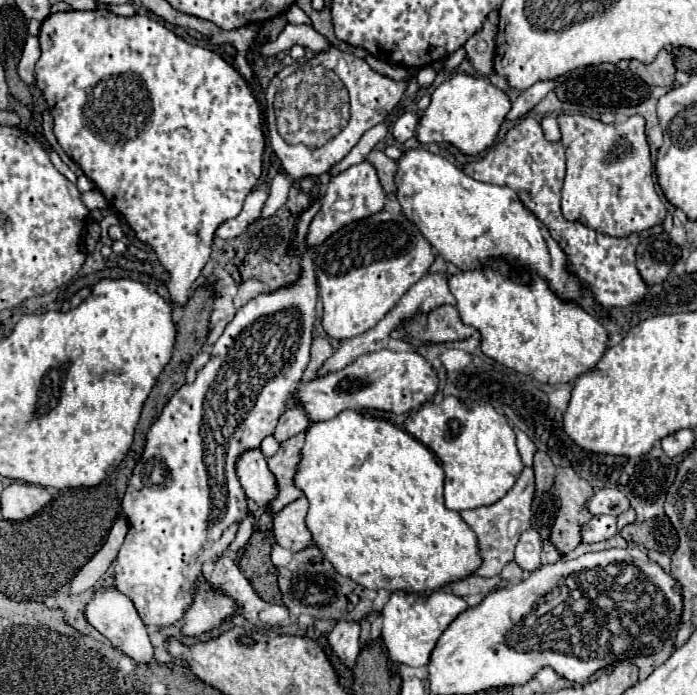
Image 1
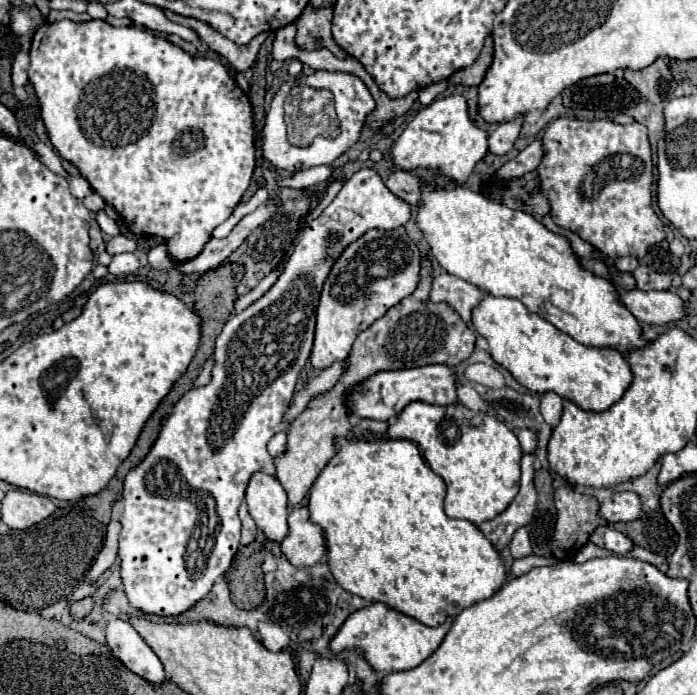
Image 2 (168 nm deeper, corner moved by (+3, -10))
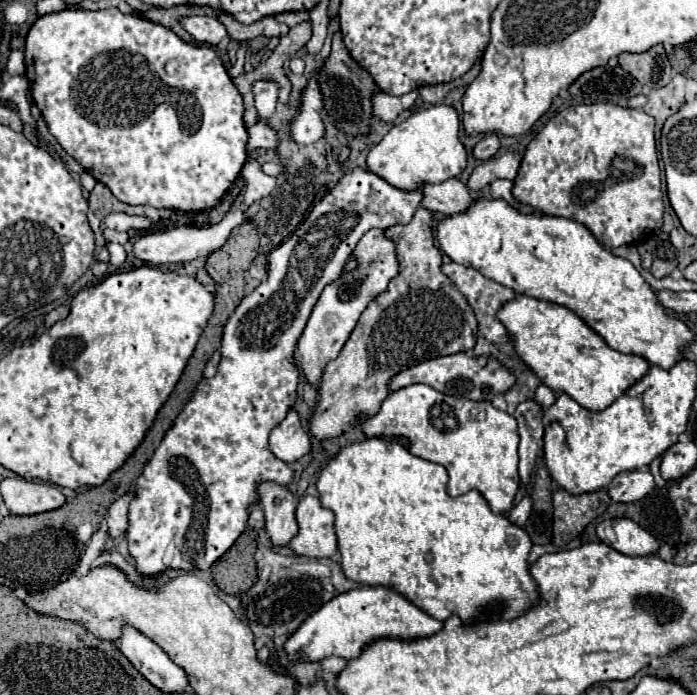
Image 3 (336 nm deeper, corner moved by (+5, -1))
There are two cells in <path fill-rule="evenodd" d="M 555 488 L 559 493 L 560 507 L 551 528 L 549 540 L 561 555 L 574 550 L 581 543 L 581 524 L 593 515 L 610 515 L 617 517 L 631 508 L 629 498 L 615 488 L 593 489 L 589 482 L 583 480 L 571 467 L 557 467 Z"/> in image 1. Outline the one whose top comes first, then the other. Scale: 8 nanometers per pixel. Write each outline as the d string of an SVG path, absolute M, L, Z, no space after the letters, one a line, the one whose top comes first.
M557 467L555 488L561 503L549 540L563 555L581 543L581 524L593 516L587 508L587 502L594 495L594 489L571 467Z
M615 488L595 489L587 502L587 508L593 515L617 517L631 508L629 498Z

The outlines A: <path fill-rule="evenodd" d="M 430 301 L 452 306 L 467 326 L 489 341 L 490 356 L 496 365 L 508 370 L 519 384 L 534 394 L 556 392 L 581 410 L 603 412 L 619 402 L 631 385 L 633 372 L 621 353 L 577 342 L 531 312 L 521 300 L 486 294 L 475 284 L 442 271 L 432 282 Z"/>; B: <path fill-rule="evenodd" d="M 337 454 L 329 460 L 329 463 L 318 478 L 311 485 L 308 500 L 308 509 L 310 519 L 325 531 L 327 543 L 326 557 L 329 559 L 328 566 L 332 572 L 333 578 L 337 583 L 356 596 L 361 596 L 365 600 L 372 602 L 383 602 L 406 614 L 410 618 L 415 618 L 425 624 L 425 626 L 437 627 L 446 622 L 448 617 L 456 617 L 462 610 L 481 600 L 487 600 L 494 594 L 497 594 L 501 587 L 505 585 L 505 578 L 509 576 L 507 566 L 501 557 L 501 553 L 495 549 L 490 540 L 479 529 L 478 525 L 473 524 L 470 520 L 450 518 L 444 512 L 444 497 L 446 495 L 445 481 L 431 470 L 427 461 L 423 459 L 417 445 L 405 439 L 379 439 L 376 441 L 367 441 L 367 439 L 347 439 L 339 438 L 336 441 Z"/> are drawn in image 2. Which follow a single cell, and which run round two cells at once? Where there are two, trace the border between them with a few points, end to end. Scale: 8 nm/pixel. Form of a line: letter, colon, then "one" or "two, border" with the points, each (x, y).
A: two, border (486, 294), (472, 310), (472, 326)
B: one

